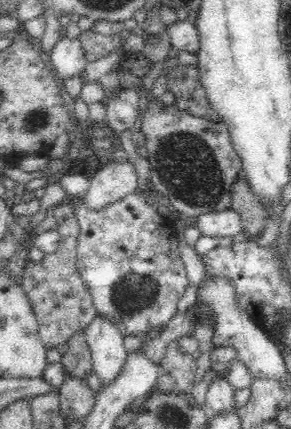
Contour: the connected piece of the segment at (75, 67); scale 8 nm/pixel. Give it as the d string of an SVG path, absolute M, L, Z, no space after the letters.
M60 36L45 57L50 67L63 80L78 75L87 64L86 53L79 37Z

